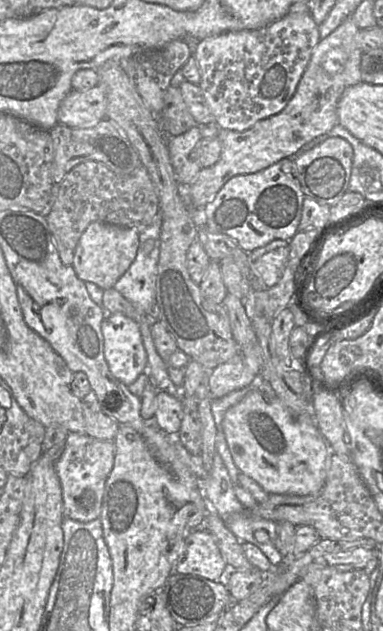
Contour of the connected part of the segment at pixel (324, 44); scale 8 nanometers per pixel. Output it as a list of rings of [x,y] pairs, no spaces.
[[[348,18],[319,41],[294,95],[278,114],[258,121],[243,132],[221,129],[215,123],[197,126],[203,138],[218,138],[222,150],[216,164],[203,167],[190,185],[179,185],[180,195],[190,210],[204,208],[234,176],[259,172],[282,159],[294,159],[305,144],[337,125],[337,103],[340,97],[348,87],[358,84],[362,79],[363,52],[358,44],[360,30]]]

